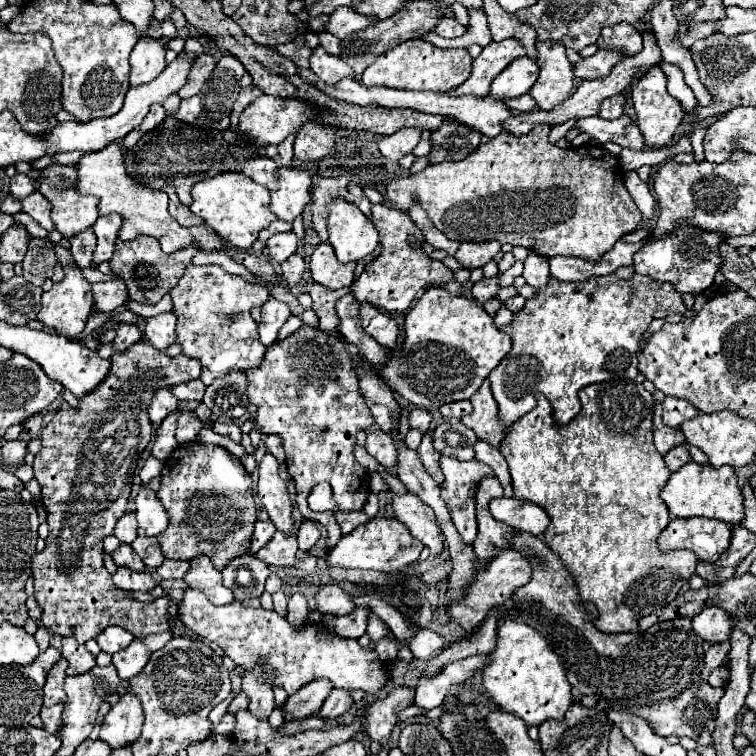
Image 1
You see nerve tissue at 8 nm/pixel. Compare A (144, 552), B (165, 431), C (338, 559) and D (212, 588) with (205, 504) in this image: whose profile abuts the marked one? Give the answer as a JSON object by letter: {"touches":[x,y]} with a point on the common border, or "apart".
{"A":{"touches":[159,547]},"B":{"touches":[171,452]},"C":"apart","D":{"touches":[209,559]}}

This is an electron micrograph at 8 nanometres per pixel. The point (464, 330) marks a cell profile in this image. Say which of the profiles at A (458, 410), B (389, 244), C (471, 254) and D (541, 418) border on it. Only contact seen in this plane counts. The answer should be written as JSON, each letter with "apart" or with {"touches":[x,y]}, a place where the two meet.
{"A":{"touches":[453,401]},"B":{"touches":[409,306]},"C":"apart","D":"apart"}

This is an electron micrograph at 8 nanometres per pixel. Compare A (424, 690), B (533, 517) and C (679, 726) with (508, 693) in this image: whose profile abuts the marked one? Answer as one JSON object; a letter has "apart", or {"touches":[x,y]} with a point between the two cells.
{"A":{"touches":[486,663]},"B":"apart","C":{"touches":[550,646]}}

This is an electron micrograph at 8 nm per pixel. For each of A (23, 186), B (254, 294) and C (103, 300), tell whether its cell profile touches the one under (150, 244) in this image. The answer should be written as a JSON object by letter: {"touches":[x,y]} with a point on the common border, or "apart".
{"A":"apart","B":{"touches":[181,278]},"C":{"touches":[125,285]}}

